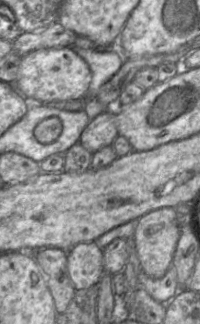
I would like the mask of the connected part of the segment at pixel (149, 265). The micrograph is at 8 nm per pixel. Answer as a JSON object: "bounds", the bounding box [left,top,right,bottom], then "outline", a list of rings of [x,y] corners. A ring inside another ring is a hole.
{"bounds":[133,207,180,279],"outline":[[[163,207],[137,220],[133,244],[142,271],[153,279],[162,278],[172,265],[180,236],[178,218],[174,208]]]}

